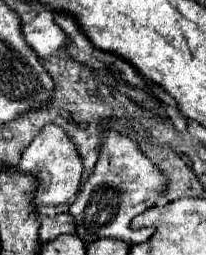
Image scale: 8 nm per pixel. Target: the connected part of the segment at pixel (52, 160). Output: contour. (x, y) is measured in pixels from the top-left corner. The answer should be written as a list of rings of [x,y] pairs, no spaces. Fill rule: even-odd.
[[[46,126],[24,150],[18,170],[24,174],[32,174],[38,180],[38,186],[34,190],[34,206],[36,208],[58,206],[58,204],[64,204],[76,196],[80,178],[82,178],[82,160],[62,128]]]

